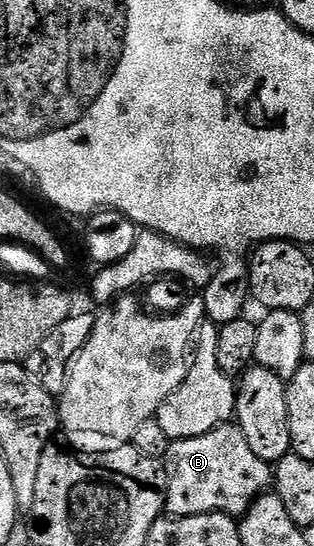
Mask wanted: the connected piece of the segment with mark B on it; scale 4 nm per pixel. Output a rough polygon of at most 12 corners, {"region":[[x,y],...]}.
{"region":[[236,424],[171,441],[167,515],[241,516],[272,486]]}

